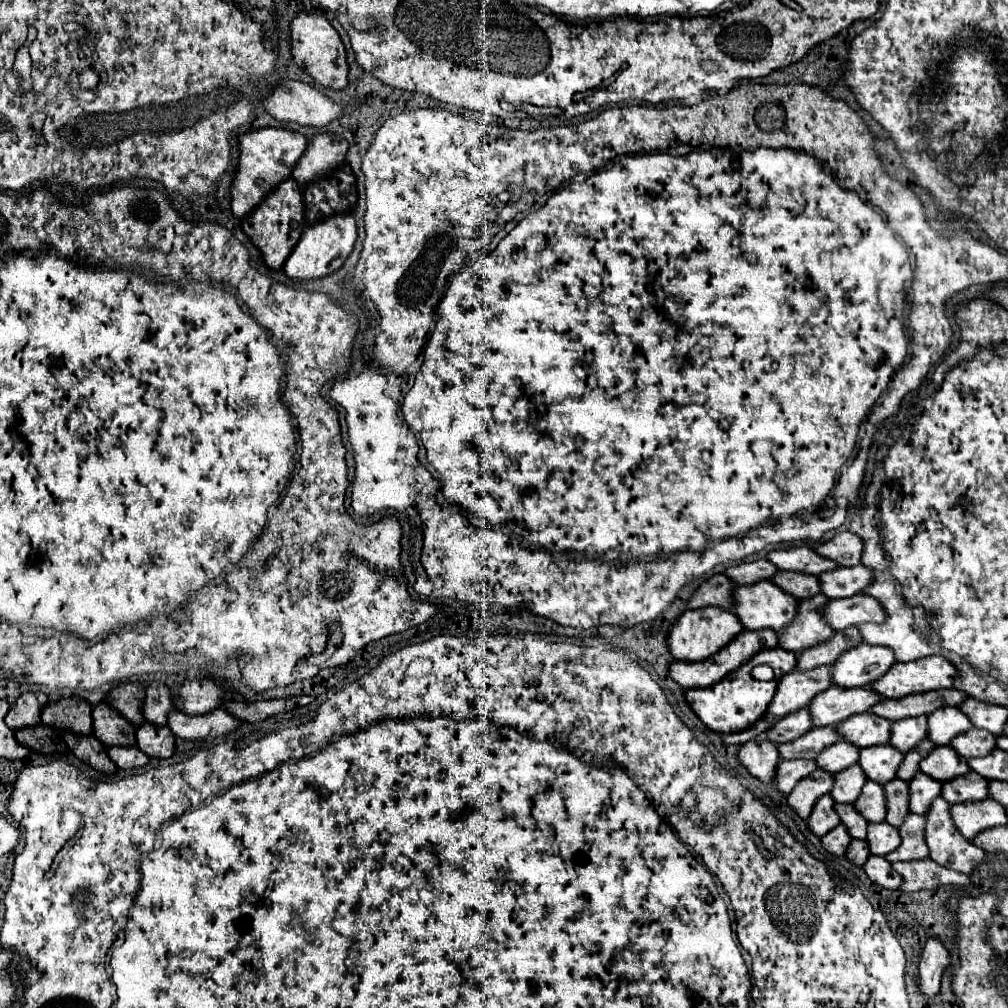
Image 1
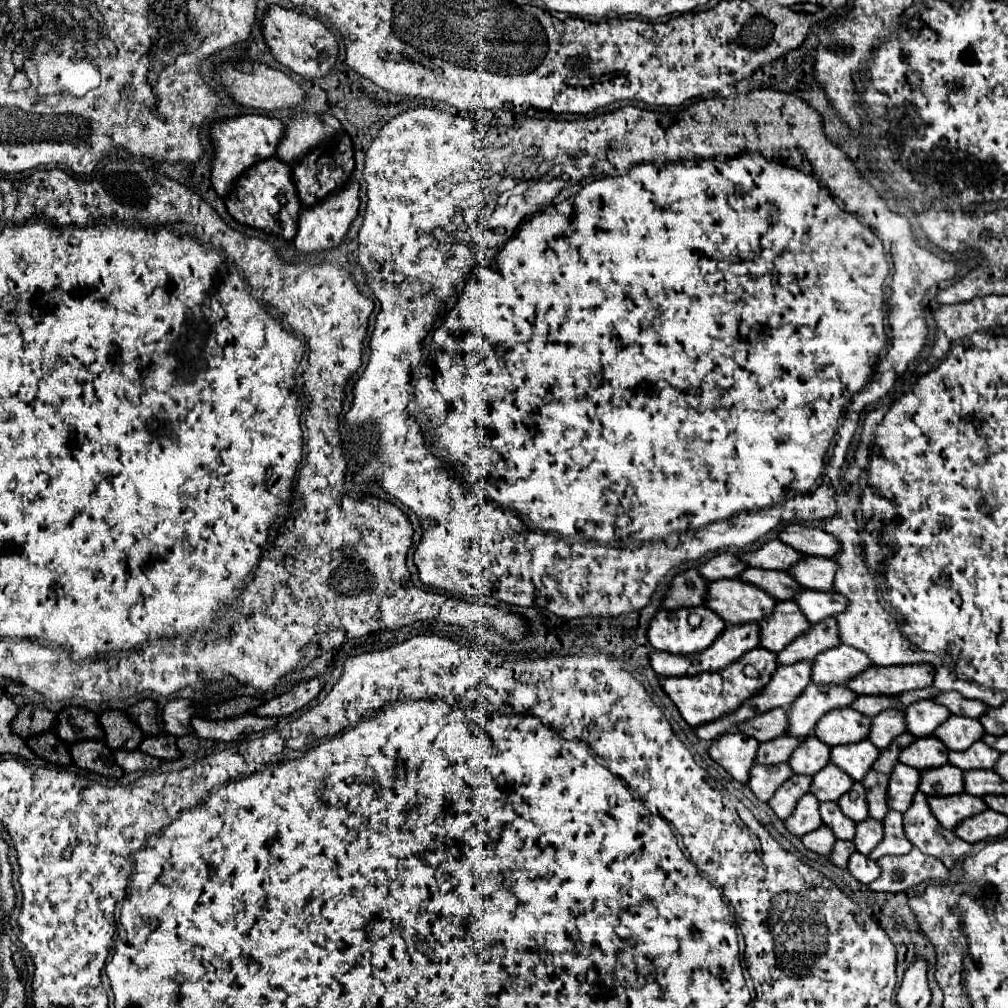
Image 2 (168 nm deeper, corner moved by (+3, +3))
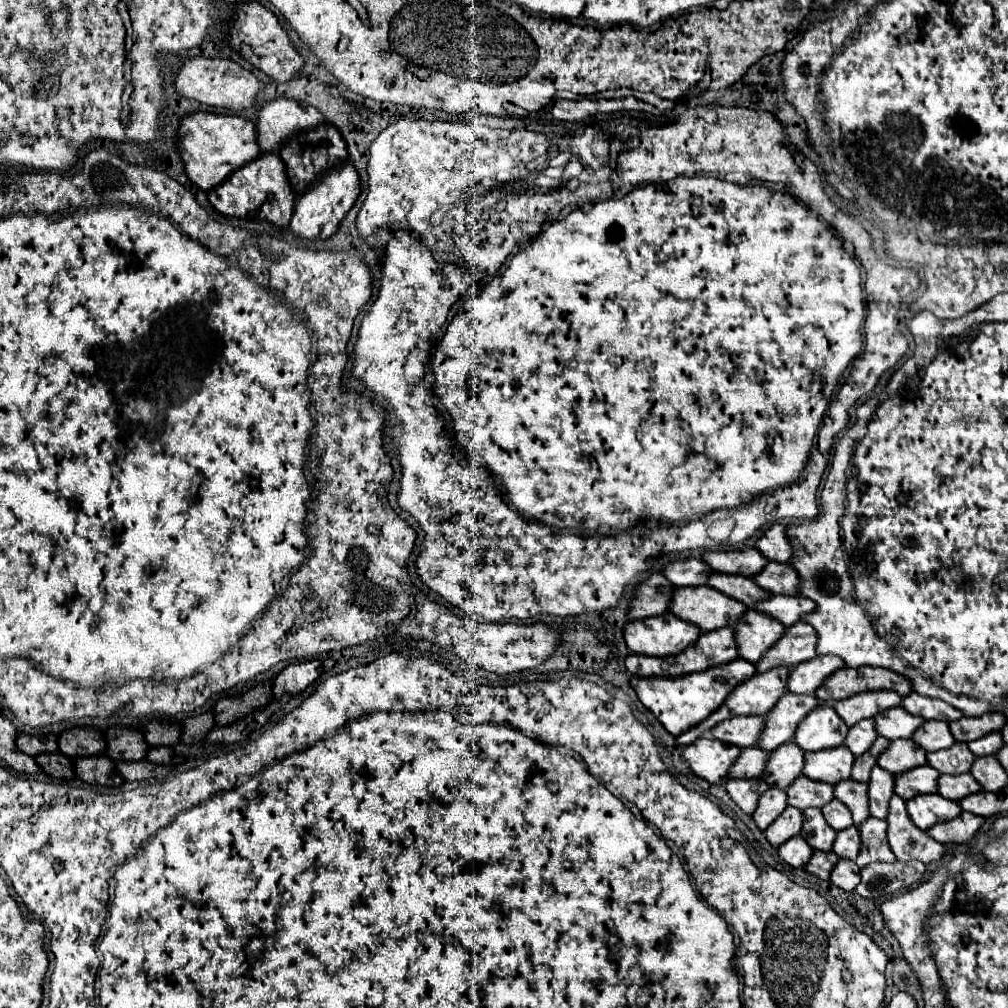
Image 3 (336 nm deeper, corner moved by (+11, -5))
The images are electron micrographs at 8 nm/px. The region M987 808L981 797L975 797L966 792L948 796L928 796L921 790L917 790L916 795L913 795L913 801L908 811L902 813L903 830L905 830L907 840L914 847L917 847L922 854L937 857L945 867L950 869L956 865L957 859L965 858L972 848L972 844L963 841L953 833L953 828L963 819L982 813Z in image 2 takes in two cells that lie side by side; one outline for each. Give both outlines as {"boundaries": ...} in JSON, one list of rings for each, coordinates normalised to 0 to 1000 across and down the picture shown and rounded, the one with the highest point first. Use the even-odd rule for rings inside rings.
{"boundaries":[[[[910,784],[909,789],[906,789],[901,805],[895,807],[896,823],[900,833],[915,847],[930,850],[942,862],[948,858],[949,852],[957,851],[962,846],[964,837],[934,819],[924,807],[920,791],[914,784]]],[[[958,786],[940,790],[921,790],[920,798],[928,813],[941,823],[945,823],[955,813],[974,807],[980,802],[973,791]]]]}

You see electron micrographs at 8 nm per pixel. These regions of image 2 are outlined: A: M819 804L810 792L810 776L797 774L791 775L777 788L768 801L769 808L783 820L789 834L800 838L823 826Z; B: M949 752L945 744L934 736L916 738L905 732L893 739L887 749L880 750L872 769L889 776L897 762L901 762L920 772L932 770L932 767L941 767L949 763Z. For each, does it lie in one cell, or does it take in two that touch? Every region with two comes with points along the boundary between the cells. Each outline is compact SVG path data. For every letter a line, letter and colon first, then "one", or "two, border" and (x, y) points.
A: two, border (810, 792), (807, 792), (796, 803), (784, 820)
B: two, border (916, 738), (897, 756), (898, 761)

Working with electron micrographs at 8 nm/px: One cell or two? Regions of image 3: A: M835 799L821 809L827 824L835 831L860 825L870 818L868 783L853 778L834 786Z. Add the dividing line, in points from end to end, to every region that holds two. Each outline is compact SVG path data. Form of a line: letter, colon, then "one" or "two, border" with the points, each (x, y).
A: two, border (835, 798), (838, 798), (846, 806), (855, 824)

